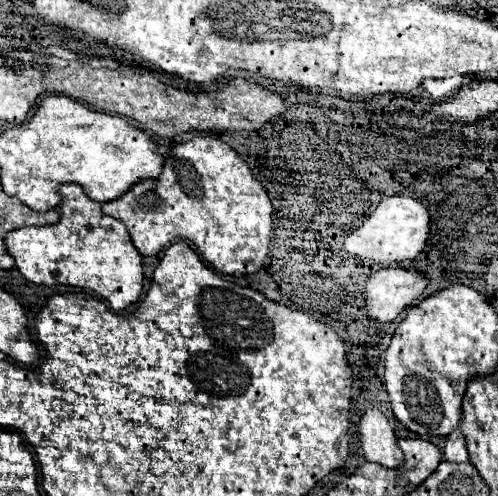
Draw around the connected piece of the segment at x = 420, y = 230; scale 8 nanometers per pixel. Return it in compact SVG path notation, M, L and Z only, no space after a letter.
M386 197L366 215L364 223L344 239L344 249L354 257L366 257L372 261L382 261L382 265L390 265L404 259L414 259L424 249L428 231L430 215L420 201L412 201L412 197Z

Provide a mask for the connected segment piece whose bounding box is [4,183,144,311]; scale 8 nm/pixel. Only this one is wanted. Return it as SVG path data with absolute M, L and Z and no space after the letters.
M64 183L58 189L62 203L58 207L60 221L54 225L44 227L22 227L6 233L4 243L8 253L14 257L18 271L36 285L72 285L82 287L88 291L98 293L114 311L126 309L130 303L134 303L144 285L144 273L142 273L142 257L138 249L132 245L130 235L126 227L116 221L114 217L108 217L100 211L100 203L88 199L88 195L74 183Z

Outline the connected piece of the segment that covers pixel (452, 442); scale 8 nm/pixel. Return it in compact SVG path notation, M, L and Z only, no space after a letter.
M454 429L454 431L446 437L444 459L446 459L446 461L454 461L454 463L464 463L464 461L468 461L466 443L464 443L464 437L462 437L460 429Z

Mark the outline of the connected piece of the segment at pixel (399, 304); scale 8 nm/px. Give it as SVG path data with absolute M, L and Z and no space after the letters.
M380 269L366 279L364 309L372 319L390 323L404 307L412 305L414 299L424 293L426 283L426 277L416 269Z

